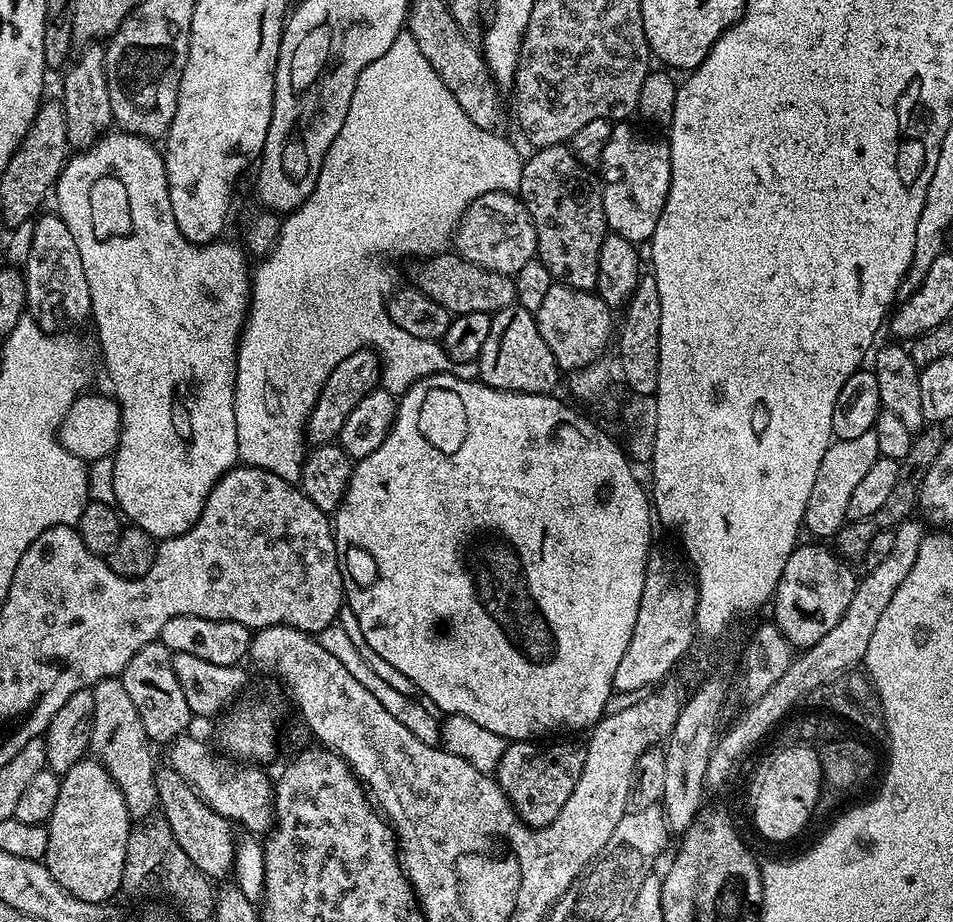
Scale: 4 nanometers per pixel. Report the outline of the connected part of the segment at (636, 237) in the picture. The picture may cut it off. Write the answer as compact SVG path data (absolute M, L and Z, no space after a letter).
M628 122L617 123L602 150L598 176L602 181L604 213L609 229L633 242L651 241L654 226L658 226L658 218L666 206L672 181L671 147L665 141L663 144L635 132Z

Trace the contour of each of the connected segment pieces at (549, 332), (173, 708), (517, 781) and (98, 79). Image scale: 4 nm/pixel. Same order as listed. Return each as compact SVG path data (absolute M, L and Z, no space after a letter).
M554 282L534 315L538 330L546 346L550 346L550 354L554 354L556 365L561 370L585 368L601 359L605 355L603 352L608 339L614 336L613 309L592 290L571 288L568 284Z
M153 642L142 646L130 662L126 662L124 671L118 679L126 686L126 694L134 701L134 710L138 710L138 718L142 718L142 726L146 730L149 741L156 740L164 746L171 745L189 731L194 723L190 706L186 702L186 694L182 694L182 682L178 682L178 674L174 674L172 665L173 653L165 644Z
M518 740L509 743L505 747L502 758L494 771L494 779L502 791L508 796L516 815L520 817L521 824L527 824L529 828L545 828L562 814L562 806L566 806L566 798L574 794L574 786L578 786L578 778L582 774L584 754L586 748L580 744L548 744L543 748L540 742Z
M100 42L83 45L79 49L80 53L78 53L79 51L75 53L74 59L67 65L66 71L63 73L65 76L62 103L69 149L87 150L100 139L102 134L107 133L113 127L110 90L104 69L104 49L105 45Z

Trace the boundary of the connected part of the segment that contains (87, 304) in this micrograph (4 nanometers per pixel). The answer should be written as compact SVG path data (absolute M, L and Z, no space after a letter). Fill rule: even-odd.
M59 214L41 215L35 221L33 246L30 247L27 264L23 265L26 290L28 291L27 311L39 327L48 330L55 320L85 320L92 314L90 286L86 282L86 270L82 270L82 258L74 234Z

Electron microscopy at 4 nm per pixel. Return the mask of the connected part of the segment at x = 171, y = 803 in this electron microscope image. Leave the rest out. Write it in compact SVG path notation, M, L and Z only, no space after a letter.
M171 766L163 767L156 768L156 789L160 799L158 808L170 830L174 830L178 846L186 850L186 858L190 858L190 862L194 862L194 866L205 876L215 878L224 876L227 872L229 875L233 871L233 861L237 853L234 845L232 846L232 836L228 833L229 823L205 804L191 784L187 784L182 778L182 774L178 774Z

